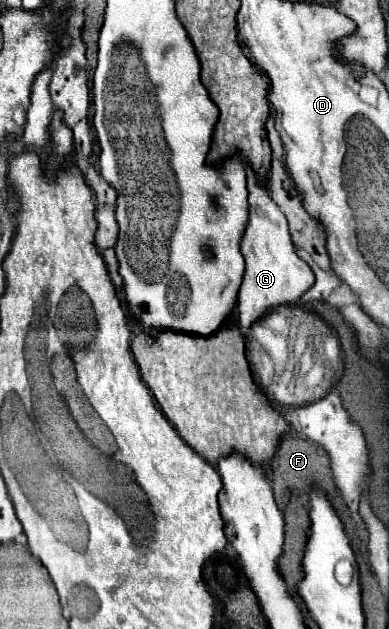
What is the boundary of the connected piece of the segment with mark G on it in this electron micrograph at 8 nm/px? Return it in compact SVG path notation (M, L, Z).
M247 168L247 190L249 190L249 216L245 234L241 236L241 254L245 258L245 274L243 284L239 288L237 312L239 312L239 328L241 332L249 330L249 326L269 310L269 306L281 304L297 304L301 294L307 292L313 282L313 270L297 256L297 250L291 240L289 224L285 214L273 202L269 190L265 188L265 180Z

